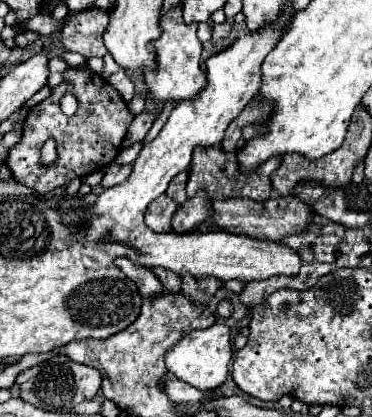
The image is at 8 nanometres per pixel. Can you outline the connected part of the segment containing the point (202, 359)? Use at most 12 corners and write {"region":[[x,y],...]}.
{"region":[[229,327],[185,335],[165,355],[167,371],[195,389],[229,373]]}

